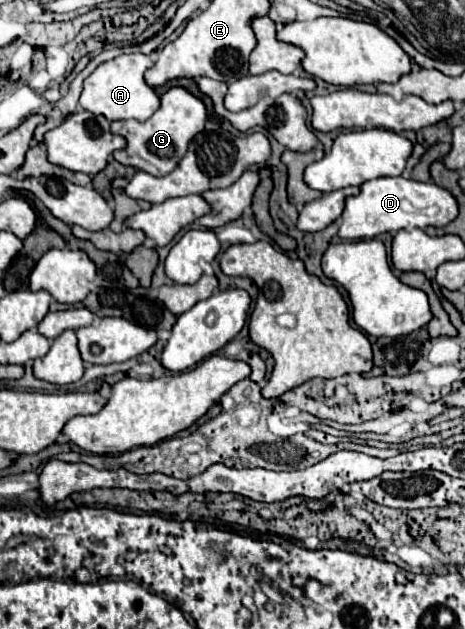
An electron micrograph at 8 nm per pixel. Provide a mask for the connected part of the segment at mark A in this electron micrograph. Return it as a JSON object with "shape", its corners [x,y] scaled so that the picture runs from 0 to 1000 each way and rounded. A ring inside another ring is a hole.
{"shape":[[[260,86],[234,99],[222,99],[183,130],[178,130],[178,149],[174,149],[174,172],[226,184],[234,194],[286,188],[295,194],[308,194],[325,188],[342,172],[342,153],[316,130],[308,127],[308,118],[316,108],[325,108],[329,99],[312,86]]]}

